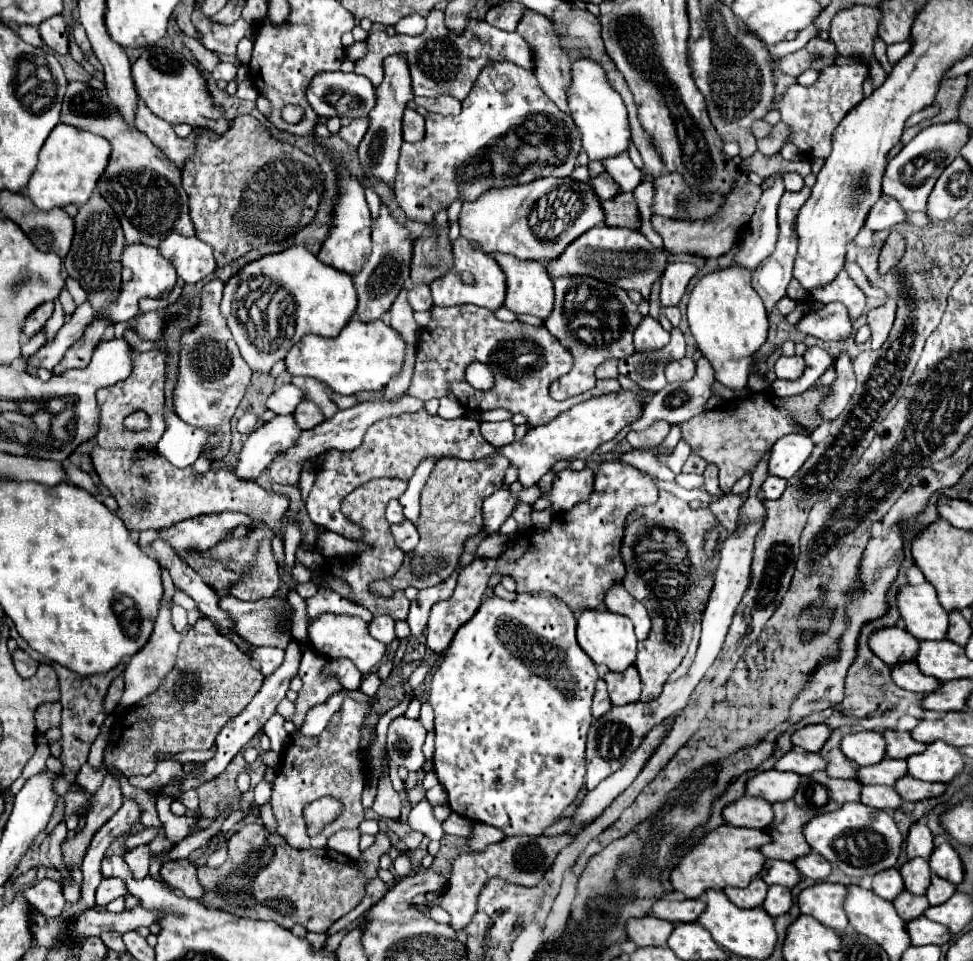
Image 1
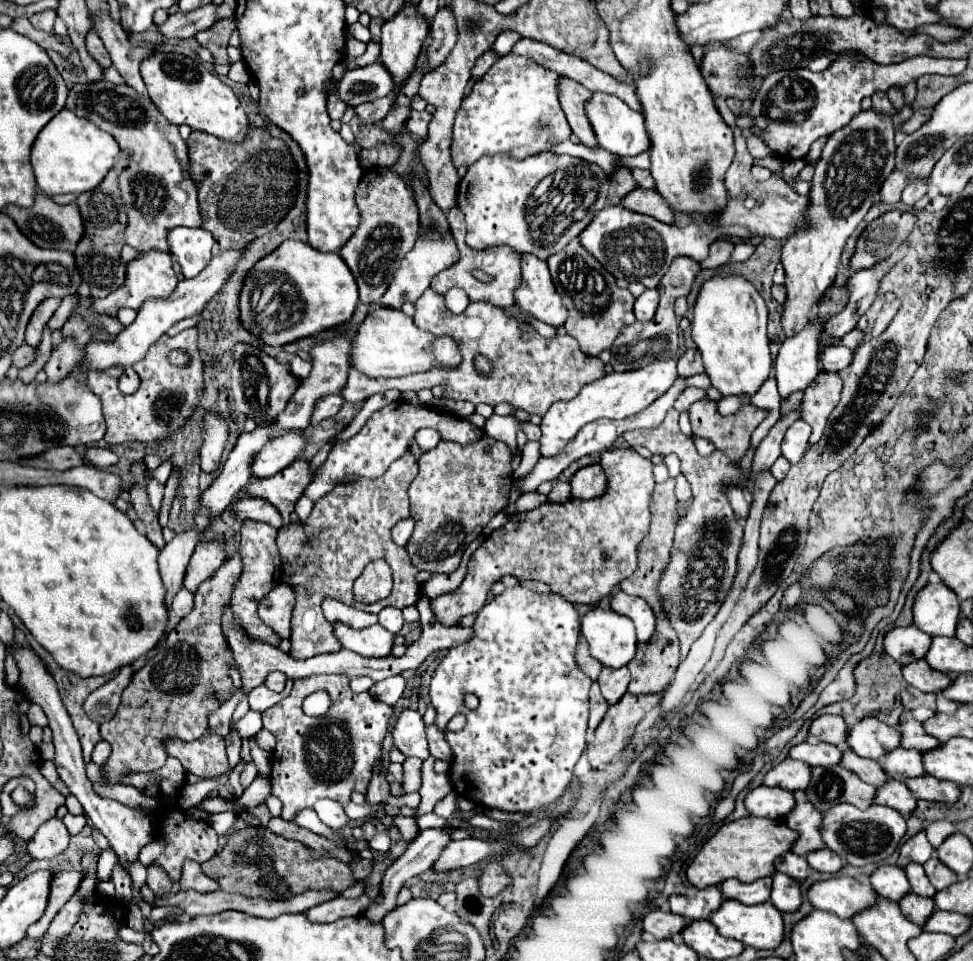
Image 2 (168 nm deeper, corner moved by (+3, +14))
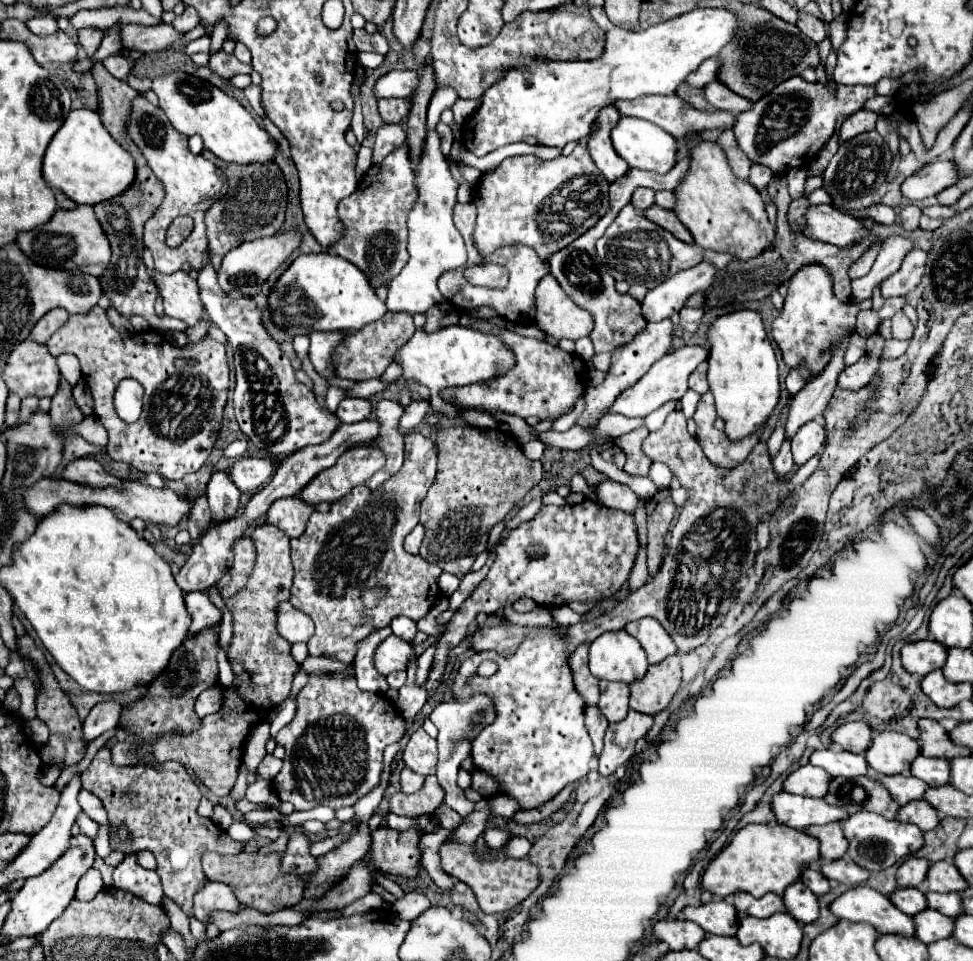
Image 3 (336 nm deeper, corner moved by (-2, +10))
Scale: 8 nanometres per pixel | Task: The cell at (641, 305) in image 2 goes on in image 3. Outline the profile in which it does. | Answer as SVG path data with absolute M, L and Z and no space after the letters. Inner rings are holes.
M700 262L694 268L676 272L672 278L662 282L646 292L642 300L642 314L648 322L660 322L680 312L690 296L696 292L704 292L716 274L716 268L708 262Z

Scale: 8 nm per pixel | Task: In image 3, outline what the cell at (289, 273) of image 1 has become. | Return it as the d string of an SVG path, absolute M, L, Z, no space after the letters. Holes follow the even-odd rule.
M332 252L298 256L272 288L268 302L274 322L290 336L312 334L314 330L360 330L380 320L388 310L364 272Z

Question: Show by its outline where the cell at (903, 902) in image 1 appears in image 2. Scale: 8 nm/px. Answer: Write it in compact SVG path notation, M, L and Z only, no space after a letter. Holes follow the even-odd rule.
M909 892L905 894L901 900L899 900L899 906L901 906L901 912L915 924L923 926L923 922L931 916L931 912L935 910L935 904L931 898L927 896L919 896L915 892Z

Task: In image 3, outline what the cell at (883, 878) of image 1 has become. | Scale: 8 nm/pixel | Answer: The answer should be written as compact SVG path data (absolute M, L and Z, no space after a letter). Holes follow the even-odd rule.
M912 888L912 890L896 890L890 900L892 900L892 904L896 908L900 908L908 916L916 916L922 910L928 908L928 900L926 900L926 896L918 888Z

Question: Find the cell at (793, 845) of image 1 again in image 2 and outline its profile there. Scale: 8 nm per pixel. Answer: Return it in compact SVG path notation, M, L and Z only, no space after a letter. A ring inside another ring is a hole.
M803 790L793 792L793 796L795 796L795 806L785 816L785 824L799 834L799 838L791 846L791 852L795 852L799 856L805 856L813 850L823 848L823 840L819 838L821 812L805 798Z

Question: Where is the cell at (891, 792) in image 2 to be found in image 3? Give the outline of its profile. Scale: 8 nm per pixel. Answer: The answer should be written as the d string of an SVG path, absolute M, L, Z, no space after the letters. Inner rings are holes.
M920 800L920 802L910 802L908 806L902 806L898 820L908 822L908 824L916 824L922 832L928 832L940 824L942 816L926 800Z

